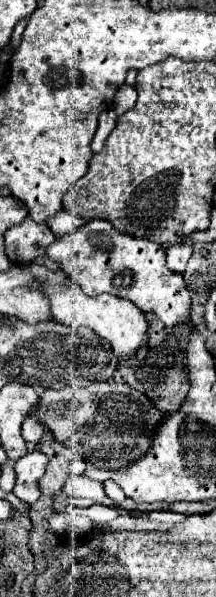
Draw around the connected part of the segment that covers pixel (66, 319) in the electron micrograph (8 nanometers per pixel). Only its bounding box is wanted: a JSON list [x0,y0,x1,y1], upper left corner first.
[27,264,149,360]

